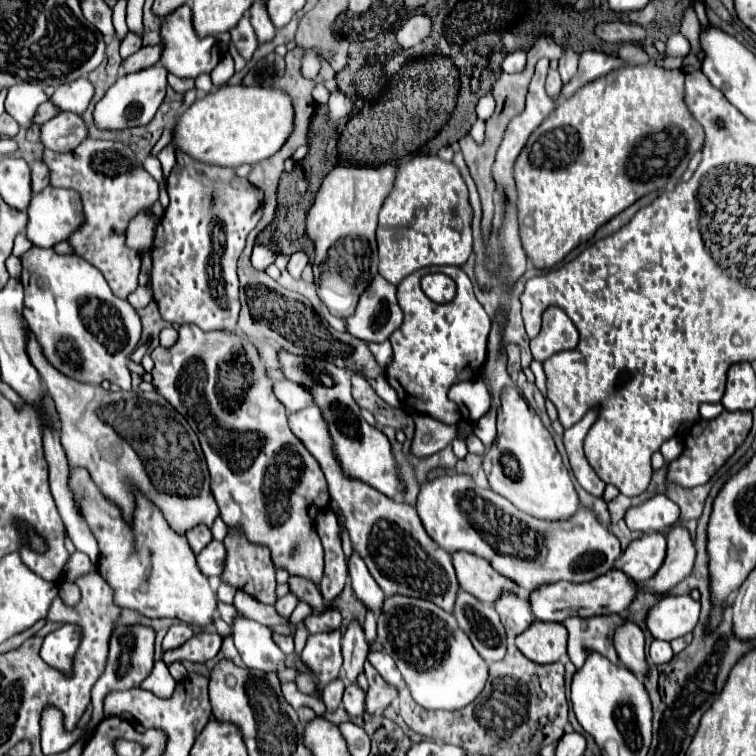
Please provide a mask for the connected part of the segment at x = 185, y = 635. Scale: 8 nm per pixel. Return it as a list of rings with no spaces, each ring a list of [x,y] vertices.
[[[172,625],[172,627],[168,629],[164,641],[162,641],[162,647],[164,647],[164,651],[168,651],[168,649],[178,649],[178,647],[182,647],[182,643],[186,643],[192,635],[194,635],[194,633],[192,633],[192,629],[190,629],[188,625]]]

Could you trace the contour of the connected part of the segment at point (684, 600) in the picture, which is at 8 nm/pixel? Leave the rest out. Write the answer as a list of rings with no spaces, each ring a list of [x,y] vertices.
[[[664,595],[648,613],[648,629],[656,639],[672,641],[692,633],[700,619],[700,603],[690,595]]]

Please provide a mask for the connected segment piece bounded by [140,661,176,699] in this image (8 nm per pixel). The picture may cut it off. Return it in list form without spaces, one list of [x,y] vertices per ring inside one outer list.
[[[156,661],[154,669],[150,671],[150,675],[146,677],[146,681],[140,687],[150,691],[150,693],[154,693],[156,697],[166,699],[166,697],[172,697],[176,681],[174,681],[174,677],[170,677],[168,667],[162,661]]]

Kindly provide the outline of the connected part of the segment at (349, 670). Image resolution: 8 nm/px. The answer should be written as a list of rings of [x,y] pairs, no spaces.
[[[352,621],[342,637],[342,655],[344,655],[344,677],[348,683],[356,683],[358,675],[364,673],[364,661],[368,657],[368,645],[358,621]]]

